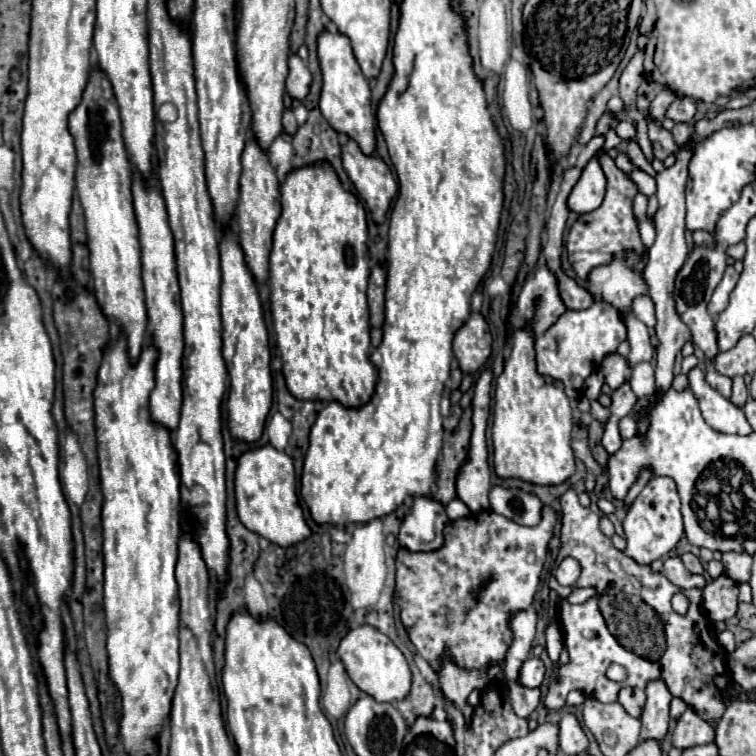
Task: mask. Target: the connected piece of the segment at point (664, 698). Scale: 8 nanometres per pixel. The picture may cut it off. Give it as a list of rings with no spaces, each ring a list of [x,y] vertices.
[[[650,682],[646,686],[646,708],[640,716],[642,720],[642,732],[640,740],[656,740],[662,742],[662,738],[668,734],[668,722],[670,722],[670,702],[672,696],[664,682]]]

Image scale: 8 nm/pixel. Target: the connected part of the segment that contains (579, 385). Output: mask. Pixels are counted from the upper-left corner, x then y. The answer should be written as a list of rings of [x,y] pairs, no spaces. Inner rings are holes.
[[[594,302],[588,310],[566,310],[558,322],[536,338],[536,364],[542,376],[550,376],[564,384],[566,396],[578,400],[582,396],[584,380],[600,366],[604,356],[616,352],[620,342],[626,340],[626,326],[620,312],[608,302]]]

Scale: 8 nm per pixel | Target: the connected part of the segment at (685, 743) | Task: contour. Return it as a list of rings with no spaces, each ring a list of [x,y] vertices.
[[[686,710],[680,720],[678,726],[672,734],[672,744],[680,750],[692,748],[692,746],[700,746],[700,744],[708,744],[714,740],[714,728],[710,724],[706,724],[694,710]]]

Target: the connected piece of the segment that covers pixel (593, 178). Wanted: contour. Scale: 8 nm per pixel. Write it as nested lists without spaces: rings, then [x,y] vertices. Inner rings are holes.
[[[594,156],[584,166],[580,180],[576,182],[576,186],[568,194],[568,202],[566,202],[568,210],[572,210],[576,214],[592,212],[602,204],[604,192],[606,192],[606,178],[604,178],[604,172],[598,164],[598,156]]]

